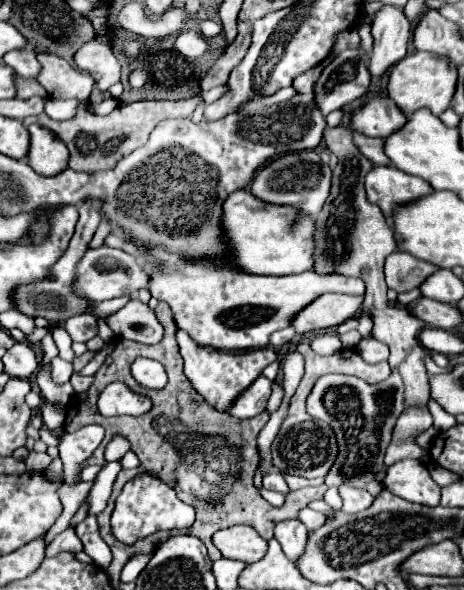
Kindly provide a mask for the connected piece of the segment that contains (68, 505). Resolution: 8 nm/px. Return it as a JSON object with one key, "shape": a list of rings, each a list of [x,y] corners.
{"shape":[[[87,481],[76,485],[68,485],[64,482],[61,485],[58,489],[58,495],[63,505],[63,511],[48,530],[45,538],[46,545],[50,544],[56,535],[70,526],[71,519],[85,500],[93,484],[94,481]]]}

